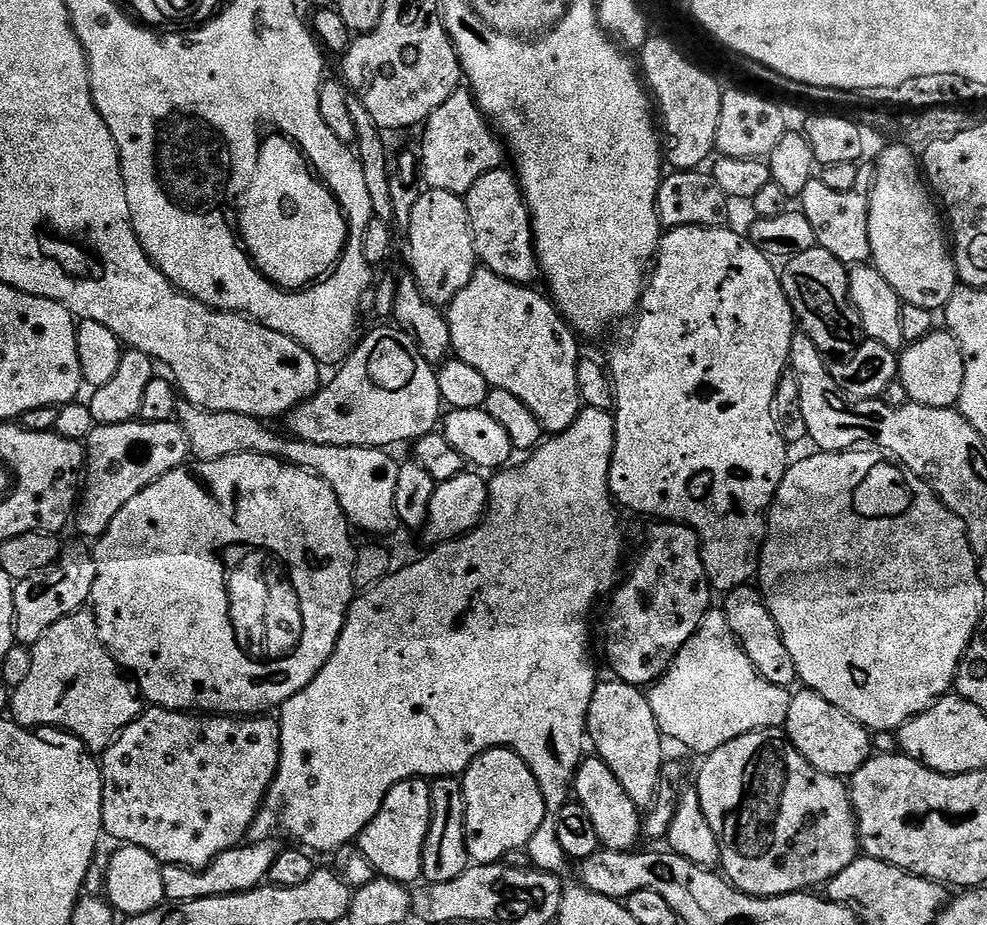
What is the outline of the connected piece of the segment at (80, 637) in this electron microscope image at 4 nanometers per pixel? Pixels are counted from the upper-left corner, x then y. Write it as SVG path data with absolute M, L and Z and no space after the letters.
M81 610L54 622L54 626L50 626L50 630L42 634L40 641L31 645L30 651L30 674L27 675L26 682L15 688L10 696L11 719L24 728L36 730L39 729L39 724L45 724L48 728L65 728L77 736L73 737L83 747L89 750L103 750L119 736L127 724L133 724L140 715L141 697L126 679L120 665L105 650L104 643L98 638L96 615L90 610Z

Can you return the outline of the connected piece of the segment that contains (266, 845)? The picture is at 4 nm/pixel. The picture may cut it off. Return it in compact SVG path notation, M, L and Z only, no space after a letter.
M275 839L244 842L239 846L218 854L206 867L199 870L184 868L180 864L165 864L160 869L160 877L164 883L164 894L168 900L185 900L186 898L206 898L218 894L234 894L245 892L250 888L259 888L265 883L270 866L274 866L274 858L278 858L281 850Z

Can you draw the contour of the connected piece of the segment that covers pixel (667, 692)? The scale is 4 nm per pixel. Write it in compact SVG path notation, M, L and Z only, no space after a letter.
M713 606L686 646L678 650L672 665L651 685L647 698L661 737L677 740L692 752L707 754L760 728L783 729L788 723L793 693L766 682L758 674L730 630L723 607Z

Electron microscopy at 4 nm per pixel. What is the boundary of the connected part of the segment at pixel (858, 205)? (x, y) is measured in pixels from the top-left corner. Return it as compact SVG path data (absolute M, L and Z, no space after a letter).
M866 163L860 164L858 182L854 182L854 186L850 190L845 192L830 190L830 186L826 186L826 182L813 178L798 198L799 211L803 212L806 222L810 222L817 245L830 250L830 254L834 254L834 258L838 258L838 262L842 262L845 266L867 264L872 258L868 223L870 222L874 168L871 163Z

